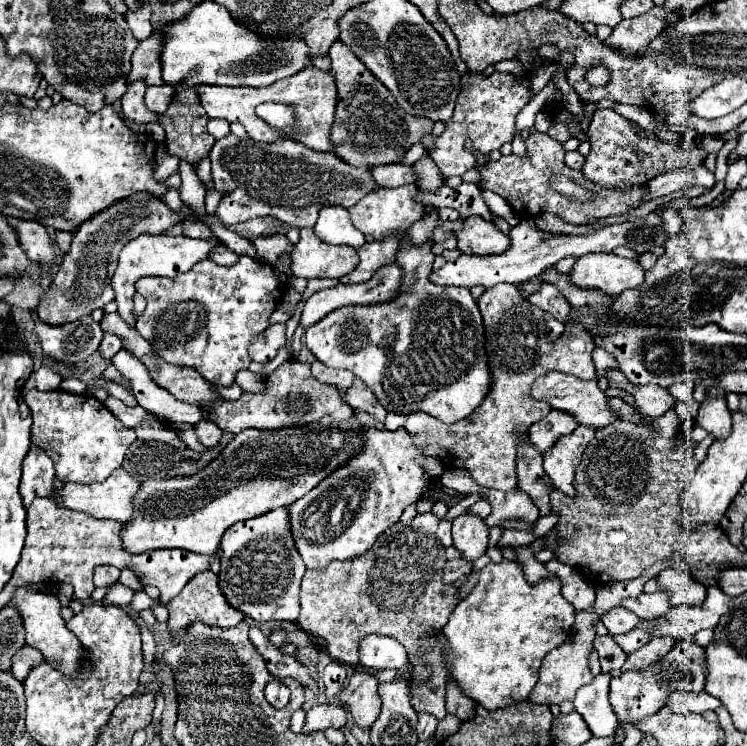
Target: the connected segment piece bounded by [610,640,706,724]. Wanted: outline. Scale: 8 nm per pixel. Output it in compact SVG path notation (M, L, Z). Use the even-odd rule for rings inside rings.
M676 640L672 650L656 664L650 664L646 670L622 672L618 678L612 678L610 704L620 722L636 724L640 718L658 712L666 704L670 692L674 690L700 692L704 690L704 684L706 684L706 648L696 644L694 640Z

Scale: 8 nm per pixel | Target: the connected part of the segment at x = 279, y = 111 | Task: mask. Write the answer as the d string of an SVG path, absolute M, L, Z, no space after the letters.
M260 104L256 108L256 114L276 130L288 130L294 124L292 108L284 104Z

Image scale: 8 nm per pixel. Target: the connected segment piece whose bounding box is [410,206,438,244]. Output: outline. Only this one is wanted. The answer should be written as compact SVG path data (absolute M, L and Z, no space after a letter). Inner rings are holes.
M428 206L424 218L420 222L416 222L414 228L412 228L412 232L410 232L412 242L418 244L418 242L426 242L428 238L432 238L432 230L434 230L436 222L438 222L438 212L436 212L436 208Z

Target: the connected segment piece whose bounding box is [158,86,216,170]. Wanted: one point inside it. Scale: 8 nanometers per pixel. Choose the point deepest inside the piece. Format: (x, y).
(185, 122)

